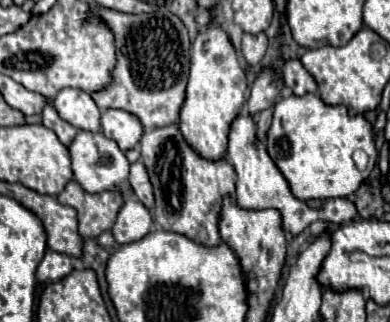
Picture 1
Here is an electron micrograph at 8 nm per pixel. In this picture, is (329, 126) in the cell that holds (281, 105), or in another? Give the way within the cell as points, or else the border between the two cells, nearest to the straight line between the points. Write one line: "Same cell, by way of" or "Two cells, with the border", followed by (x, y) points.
Same cell, by way of (302, 127), (318, 137)

